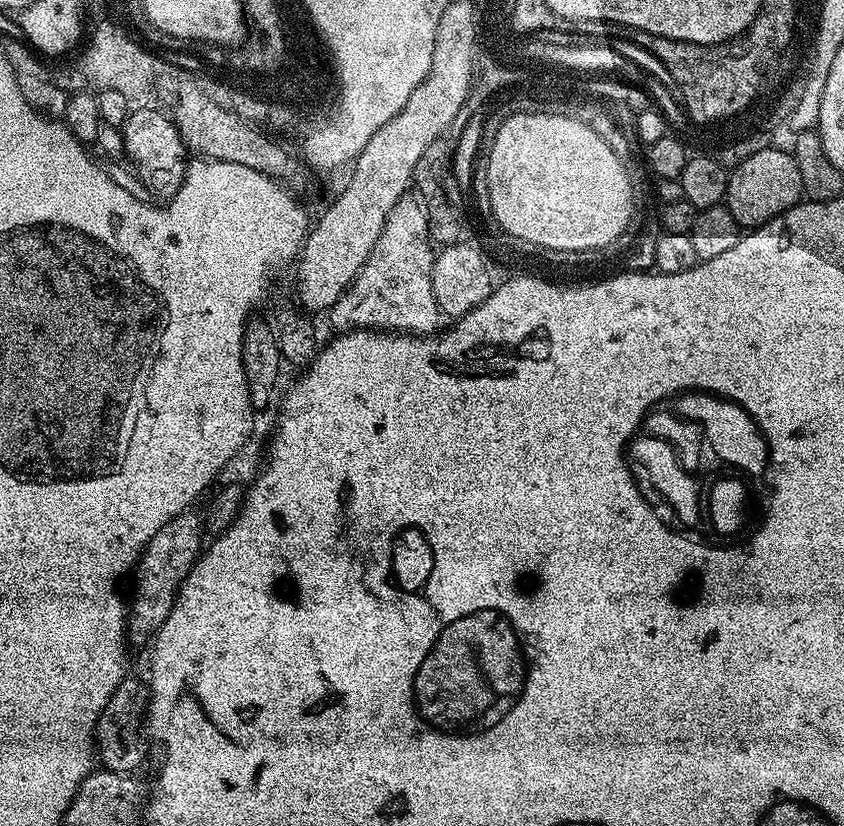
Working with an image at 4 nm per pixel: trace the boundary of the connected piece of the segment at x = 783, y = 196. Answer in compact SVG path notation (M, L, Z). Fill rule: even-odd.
M773 147L750 154L740 165L731 169L726 206L741 229L751 230L761 228L786 210L796 207L801 203L803 191L802 174L798 174L791 151Z

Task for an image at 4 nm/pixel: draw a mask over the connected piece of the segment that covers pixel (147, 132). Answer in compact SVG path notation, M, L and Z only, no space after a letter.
M140 108L129 111L123 126L124 153L129 162L136 167L136 176L153 192L156 198L171 198L184 181L184 172L189 161L184 160L186 145L176 129L171 115L159 112L156 108Z

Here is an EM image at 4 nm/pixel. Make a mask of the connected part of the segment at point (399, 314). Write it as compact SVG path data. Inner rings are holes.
M404 200L396 211L392 212L391 220L382 229L380 243L374 244L374 250L362 266L360 273L353 278L348 290L340 295L338 302L334 302L327 309L326 317L336 327L337 333L349 330L379 330L381 332L395 332L397 334L411 334L426 331L427 334L441 329L442 313L437 306L432 293L432 275L429 273L429 252L424 237L424 218L420 210L411 201Z

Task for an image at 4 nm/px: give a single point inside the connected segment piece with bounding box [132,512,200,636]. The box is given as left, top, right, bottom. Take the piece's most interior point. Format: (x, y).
(167, 560)

